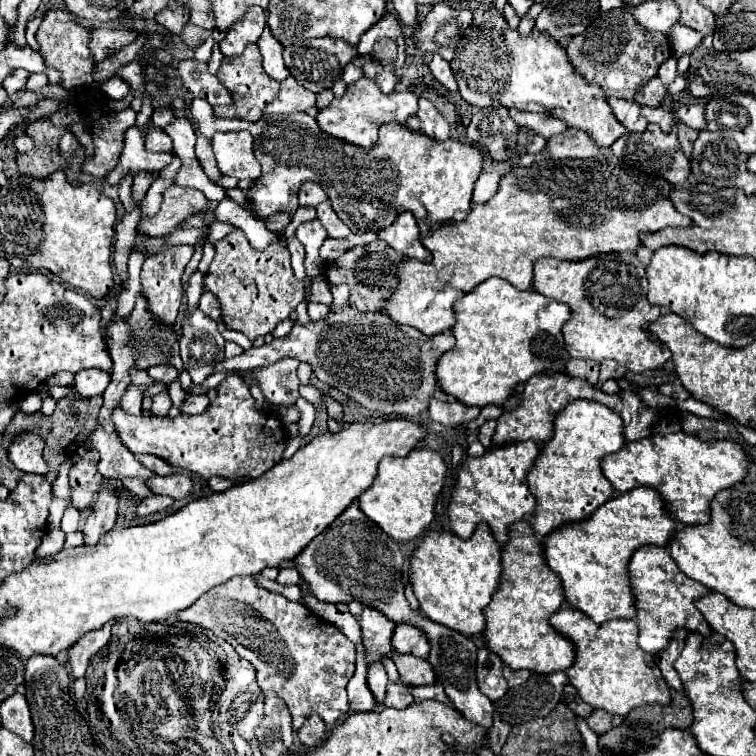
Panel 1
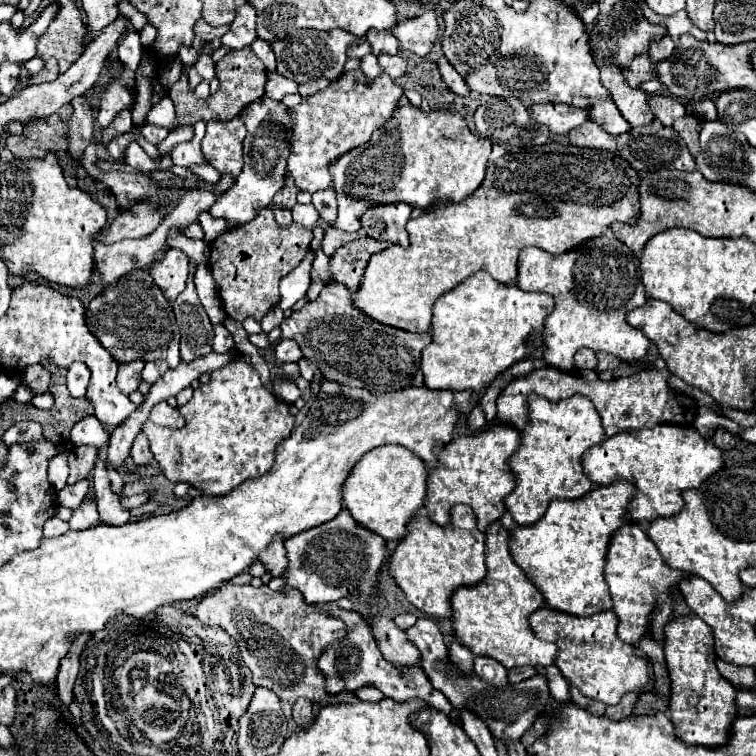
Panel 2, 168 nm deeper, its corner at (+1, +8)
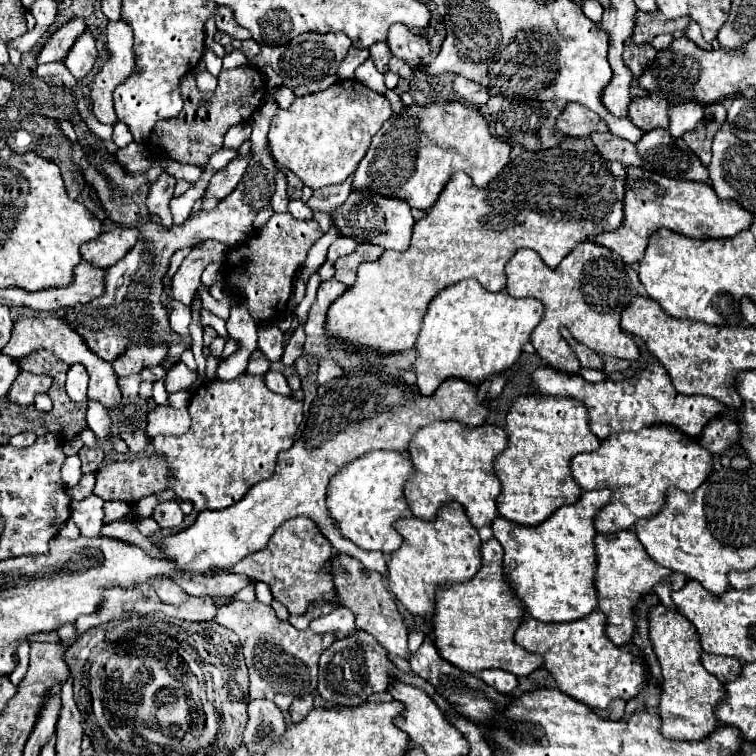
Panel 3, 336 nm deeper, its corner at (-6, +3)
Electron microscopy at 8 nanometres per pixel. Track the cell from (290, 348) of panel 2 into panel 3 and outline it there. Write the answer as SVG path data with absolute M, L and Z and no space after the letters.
M299 326L291 338L289 338L289 344L285 346L285 354L283 354L283 364L285 366L293 366L297 358L303 356L303 344L305 344L305 332L303 328Z

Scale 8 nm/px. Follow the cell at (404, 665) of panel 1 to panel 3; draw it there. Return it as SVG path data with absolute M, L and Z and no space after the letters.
M339 554L333 560L333 574L335 574L333 582L335 582L337 596L341 600L341 606L355 612L357 628L369 632L389 654L399 656L399 658L409 658L409 644L407 644L409 632L399 616L397 604L393 602L391 594L383 586L381 574L367 570L357 558L351 558L347 554Z

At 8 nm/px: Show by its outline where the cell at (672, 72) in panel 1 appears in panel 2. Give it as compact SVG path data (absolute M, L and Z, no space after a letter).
M664 35L662 39L658 39L656 43L652 43L652 47L650 47L650 59L654 61L654 63L660 63L660 61L664 61L664 59L668 59L670 55L672 55L672 51L674 51L674 41L672 41L672 37L670 35Z

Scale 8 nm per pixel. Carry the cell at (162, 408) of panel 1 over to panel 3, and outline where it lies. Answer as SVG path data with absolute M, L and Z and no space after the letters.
M159 406L153 414L151 420L147 420L147 434L149 438L157 434L169 434L169 436L183 436L191 428L191 416L189 412L171 408L171 406Z

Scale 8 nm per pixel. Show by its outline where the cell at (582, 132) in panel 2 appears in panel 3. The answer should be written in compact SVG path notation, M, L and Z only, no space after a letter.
M593 132L591 140L593 140L597 152L601 156L605 156L607 160L617 160L623 166L641 166L635 144L631 144L631 142L623 140L623 138L617 138L611 132L605 132L605 134Z

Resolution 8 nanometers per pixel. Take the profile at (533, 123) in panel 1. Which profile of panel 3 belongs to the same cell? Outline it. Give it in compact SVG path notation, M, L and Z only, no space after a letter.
M567 104L565 110L557 116L555 128L571 138L585 138L591 132L605 132L607 126L599 118L599 114L591 112L581 104Z

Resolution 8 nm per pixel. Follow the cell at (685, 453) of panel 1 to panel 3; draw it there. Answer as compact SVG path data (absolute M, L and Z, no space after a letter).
M655 424L637 434L623 432L623 436L601 440L599 450L575 456L571 472L583 490L611 488L611 504L599 512L595 528L601 534L613 534L633 530L639 520L659 514L667 502L667 490L671 486L677 486L683 492L695 492L713 472L713 454L677 428Z

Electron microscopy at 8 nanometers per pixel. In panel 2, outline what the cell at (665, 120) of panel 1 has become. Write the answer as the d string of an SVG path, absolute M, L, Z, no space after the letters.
M652 95L648 103L650 103L650 111L664 125L672 125L678 117L686 115L686 107L680 101L676 101L674 97L670 97L670 95Z

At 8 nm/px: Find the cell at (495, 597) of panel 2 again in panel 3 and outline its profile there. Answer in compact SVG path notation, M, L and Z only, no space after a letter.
M497 538L483 542L481 560L481 570L469 582L437 586L437 610L433 616L435 644L447 662L469 674L485 668L501 668L515 676L527 676L543 666L543 656L527 652L513 640L527 612L515 588L507 584L503 548Z

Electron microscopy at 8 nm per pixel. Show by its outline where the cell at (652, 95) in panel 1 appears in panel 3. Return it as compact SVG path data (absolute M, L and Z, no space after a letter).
M627 40L625 52L623 52L623 62L633 72L633 84L637 84L637 78L641 76L641 72L645 68L649 68L651 60L655 60L655 54L657 54L657 50L651 44L637 46L637 44L631 44L631 40Z

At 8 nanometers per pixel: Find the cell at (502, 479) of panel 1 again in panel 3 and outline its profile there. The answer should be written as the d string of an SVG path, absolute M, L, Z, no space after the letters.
M433 422L421 428L409 444L409 458L415 464L415 476L407 482L407 502L421 520L433 520L447 502L459 502L475 528L491 526L499 516L497 496L501 482L495 476L495 456L507 448L507 432L493 424L461 428L459 422Z

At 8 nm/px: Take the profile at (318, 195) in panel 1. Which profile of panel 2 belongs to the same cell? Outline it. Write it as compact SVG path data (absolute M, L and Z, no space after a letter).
M358 69L342 73L342 77L332 81L326 89L304 97L300 105L288 109L292 115L288 173L294 177L296 187L308 193L330 187L330 165L354 147L370 141L372 131L384 127L384 123L390 119L402 93L404 91L388 75L380 75L370 81Z

